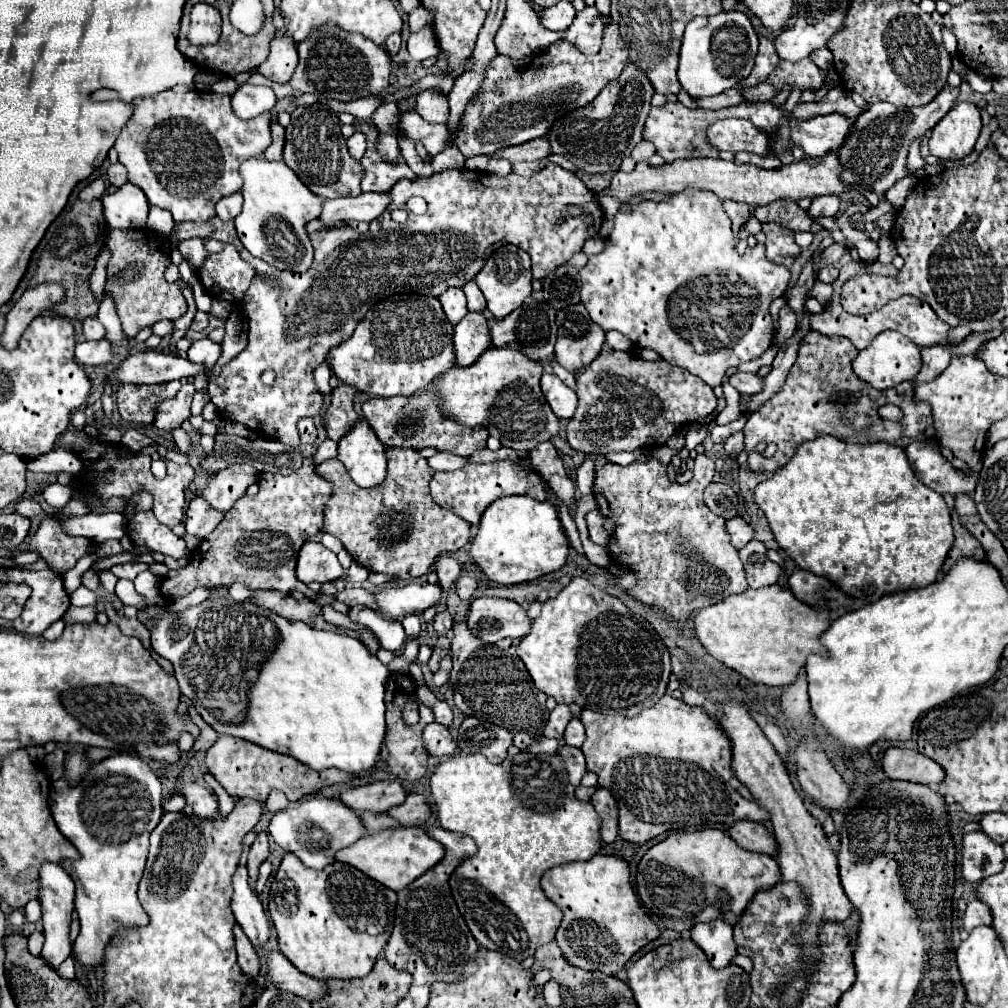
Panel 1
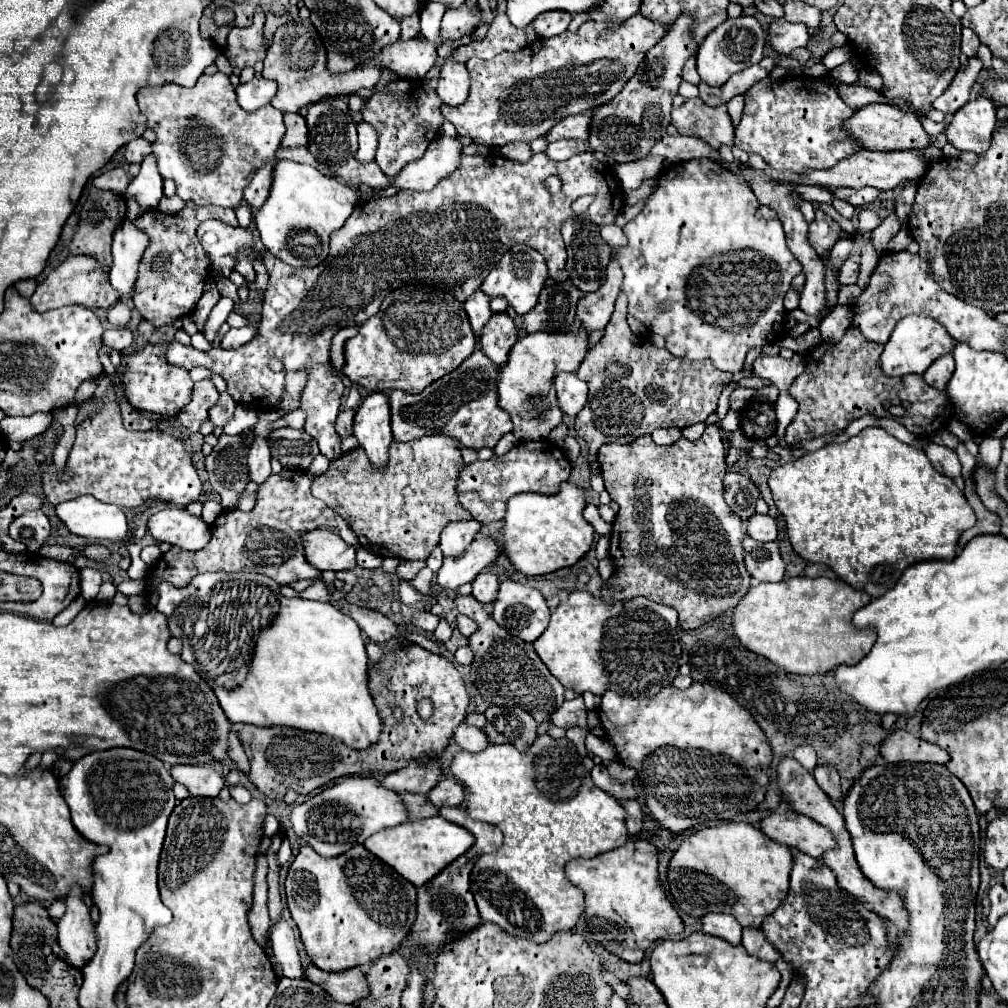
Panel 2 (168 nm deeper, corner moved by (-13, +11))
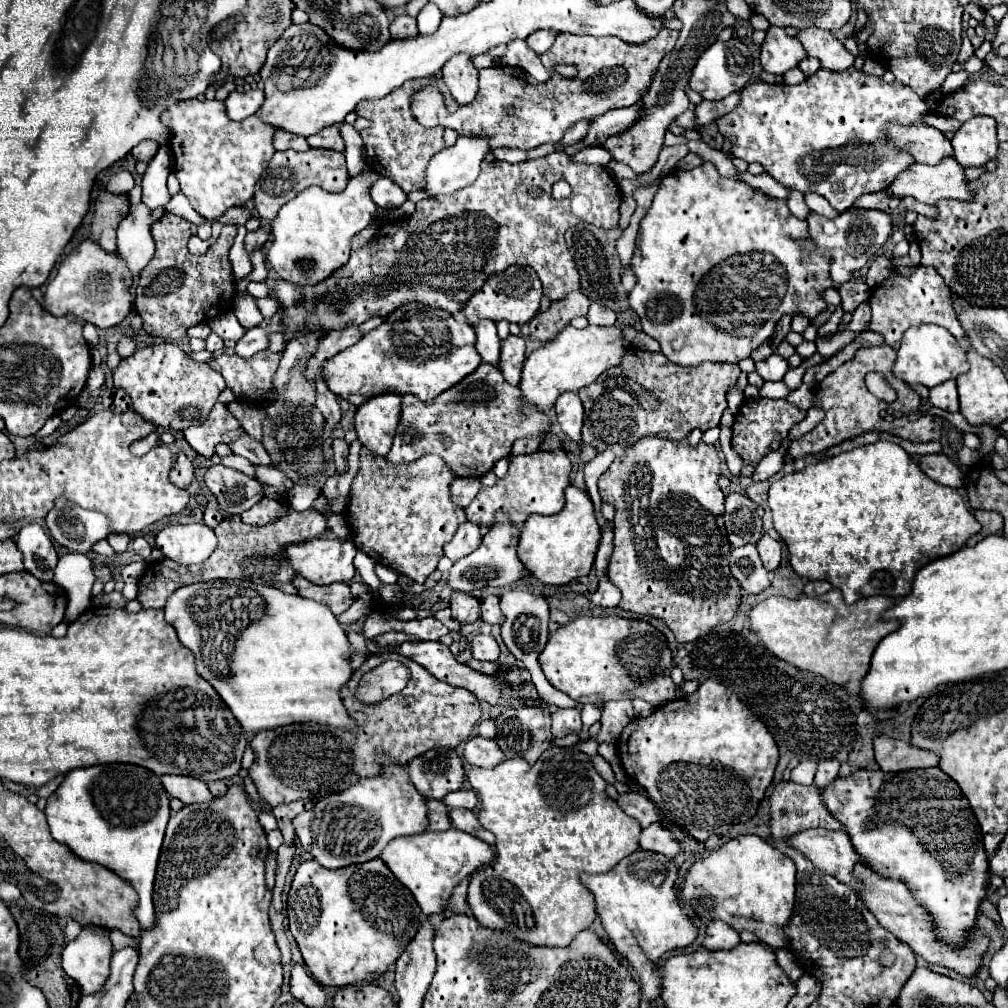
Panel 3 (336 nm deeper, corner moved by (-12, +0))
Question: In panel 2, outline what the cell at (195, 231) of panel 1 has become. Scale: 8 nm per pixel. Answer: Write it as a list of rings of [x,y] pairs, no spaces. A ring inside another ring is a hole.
[[[200,206],[196,210],[184,208],[182,214],[164,214],[156,210],[144,212],[134,220],[134,224],[150,236],[150,246],[140,262],[138,280],[134,284],[134,306],[150,324],[170,326],[174,320],[192,314],[196,308],[210,276],[210,258],[202,252],[202,246],[196,238],[196,228],[208,218],[238,226],[234,210],[218,206]]]

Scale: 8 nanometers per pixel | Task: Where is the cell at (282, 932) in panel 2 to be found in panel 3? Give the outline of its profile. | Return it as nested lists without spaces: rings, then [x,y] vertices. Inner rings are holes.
[[[293,963],[293,969],[291,969],[289,991],[293,997],[297,997],[307,1007],[325,1007],[327,1005],[327,995],[321,989],[321,985],[315,979],[311,979],[309,973],[297,963]]]

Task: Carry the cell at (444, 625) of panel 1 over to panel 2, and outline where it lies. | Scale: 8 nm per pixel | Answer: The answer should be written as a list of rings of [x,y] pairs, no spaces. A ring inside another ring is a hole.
[[[462,614],[458,616],[458,624],[456,624],[456,626],[458,626],[458,630],[460,630],[466,638],[470,638],[470,636],[478,630],[476,622],[474,622],[474,620],[470,620],[468,616],[462,616]]]

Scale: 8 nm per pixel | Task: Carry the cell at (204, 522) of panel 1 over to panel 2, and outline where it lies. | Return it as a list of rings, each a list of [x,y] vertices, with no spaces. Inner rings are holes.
[[[250,482],[248,488],[246,488],[246,492],[242,494],[242,500],[240,500],[238,508],[244,510],[244,512],[250,512],[254,508],[254,504],[256,504],[256,492],[258,492],[258,484]]]

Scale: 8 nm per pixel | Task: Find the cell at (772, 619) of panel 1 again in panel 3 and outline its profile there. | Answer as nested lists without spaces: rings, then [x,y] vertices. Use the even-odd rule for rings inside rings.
[[[836,588],[819,597],[801,595],[797,599],[787,599],[773,595],[751,609],[749,631],[755,633],[761,645],[777,659],[801,671],[821,675],[835,685],[845,685],[847,681],[861,681],[865,677],[877,643],[897,629],[897,621],[879,623],[879,613],[887,611],[891,605],[893,599],[879,595],[845,605],[841,591]]]

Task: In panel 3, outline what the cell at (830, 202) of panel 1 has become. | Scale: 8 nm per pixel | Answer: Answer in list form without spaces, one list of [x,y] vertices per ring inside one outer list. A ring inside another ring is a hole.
[[[869,193],[869,195],[861,195],[859,199],[855,199],[853,207],[855,209],[877,209],[883,213],[893,213],[899,203],[901,203],[901,199],[893,199],[893,197],[887,197],[881,193]]]

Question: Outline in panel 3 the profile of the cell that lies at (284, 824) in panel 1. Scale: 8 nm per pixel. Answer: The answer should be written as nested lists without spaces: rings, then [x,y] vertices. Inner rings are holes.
[[[385,757],[381,759],[381,763],[389,765],[385,775],[379,775],[377,779],[359,779],[353,787],[321,799],[313,809],[303,811],[301,815],[297,815],[293,819],[293,827],[295,827],[295,835],[297,835],[299,843],[303,845],[305,851],[309,851],[313,855],[313,859],[321,867],[341,869],[341,867],[347,867],[351,863],[371,861],[371,859],[379,857],[381,849],[391,839],[401,837],[401,835],[415,835],[415,833],[425,831],[425,827],[427,827],[425,797],[421,797],[417,793],[417,789],[409,783],[407,767],[397,767],[393,761],[389,761]]]

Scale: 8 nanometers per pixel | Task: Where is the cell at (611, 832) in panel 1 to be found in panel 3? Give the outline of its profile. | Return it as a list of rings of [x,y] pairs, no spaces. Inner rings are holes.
[[[651,823],[647,829],[641,831],[639,847],[645,851],[655,851],[667,857],[675,857],[679,853],[679,841],[673,833],[661,827],[661,823]]]

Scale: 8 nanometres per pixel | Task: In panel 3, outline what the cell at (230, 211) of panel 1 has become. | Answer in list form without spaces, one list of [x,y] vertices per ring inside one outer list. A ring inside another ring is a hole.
[[[285,149],[285,151],[277,151],[269,163],[269,167],[263,171],[261,179],[257,181],[255,187],[255,209],[259,213],[261,219],[271,221],[273,215],[277,215],[279,207],[285,205],[289,199],[293,199],[293,195],[297,195],[297,191],[301,191],[303,187],[309,185],[317,185],[325,191],[333,191],[339,193],[347,187],[347,167],[345,167],[345,157],[343,153],[337,153],[333,149],[309,149],[305,153],[301,151],[293,151],[293,149]]]

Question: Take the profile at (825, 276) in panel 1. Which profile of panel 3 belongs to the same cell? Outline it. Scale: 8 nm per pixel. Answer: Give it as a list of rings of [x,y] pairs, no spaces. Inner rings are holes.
[[[849,281],[839,287],[839,295],[843,301],[843,309],[853,313],[863,301],[869,299],[869,287],[865,281]]]

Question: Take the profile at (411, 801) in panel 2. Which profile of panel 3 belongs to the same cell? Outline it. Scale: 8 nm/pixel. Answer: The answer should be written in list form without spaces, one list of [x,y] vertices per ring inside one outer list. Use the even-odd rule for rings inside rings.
[[[429,799],[427,801],[427,809],[429,809],[429,825],[427,825],[429,831],[443,831],[443,829],[451,827],[449,815],[447,815],[449,811],[441,801]]]

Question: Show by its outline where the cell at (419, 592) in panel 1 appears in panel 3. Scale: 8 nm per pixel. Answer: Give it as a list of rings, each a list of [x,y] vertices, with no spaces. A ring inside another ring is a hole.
[[[497,523],[497,527],[489,529],[489,533],[483,537],[481,545],[469,553],[467,557],[459,559],[453,563],[449,569],[447,585],[451,591],[461,591],[469,593],[473,589],[483,589],[483,587],[505,587],[515,583],[523,575],[523,563],[517,559],[517,533],[519,529],[513,527],[511,523]]]

